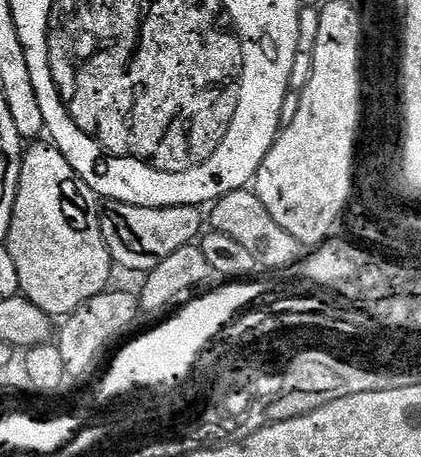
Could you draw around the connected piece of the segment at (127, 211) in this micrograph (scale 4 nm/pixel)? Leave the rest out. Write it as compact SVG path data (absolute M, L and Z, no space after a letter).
M108 200L102 205L99 221L112 261L131 272L146 274L159 263L165 262L169 254L177 254L177 250L192 247L200 239L205 228L205 216L199 212L202 211L196 206L146 208Z

